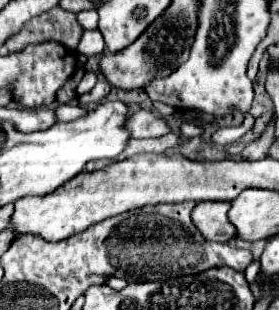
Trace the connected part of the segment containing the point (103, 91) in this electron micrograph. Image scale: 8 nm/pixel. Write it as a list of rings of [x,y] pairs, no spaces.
[[[99,79],[97,85],[89,93],[77,97],[77,101],[79,101],[79,105],[93,105],[93,103],[99,103],[101,99],[105,99],[109,95],[109,91],[111,91],[111,85],[105,79]]]

